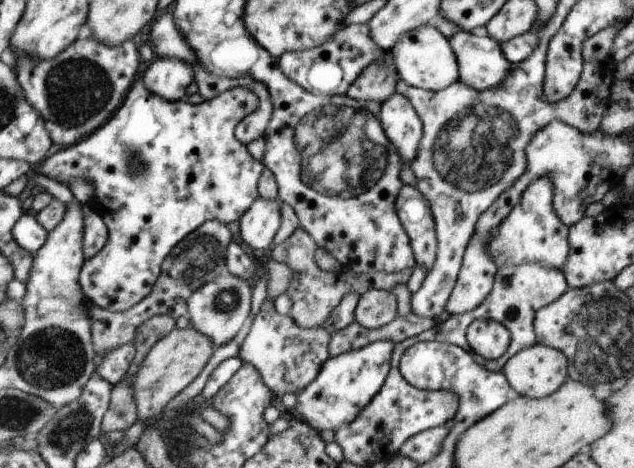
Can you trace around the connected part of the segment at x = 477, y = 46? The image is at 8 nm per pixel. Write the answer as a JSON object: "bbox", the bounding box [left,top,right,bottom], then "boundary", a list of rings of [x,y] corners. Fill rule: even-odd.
{"bbox":[448,32,512,92],"boundary":[[[457,32],[448,38],[448,44],[457,62],[457,80],[476,92],[482,92],[504,84],[511,76],[512,66],[503,54],[500,43],[490,37],[477,37],[469,32]]]}

